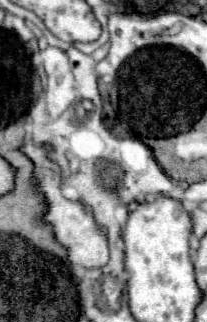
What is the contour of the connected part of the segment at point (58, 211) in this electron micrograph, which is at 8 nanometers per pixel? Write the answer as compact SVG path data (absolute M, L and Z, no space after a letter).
M31 142L21 146L21 152L35 164L33 166L33 176L37 180L37 190L43 194L45 198L45 206L47 212L43 214L43 222L49 224L53 228L53 236L55 240L67 248L67 256L69 262L73 266L85 266L85 268L103 268L109 260L109 246L107 246L107 238L105 238L105 230L99 228L93 220L93 212L91 208L83 206L81 202L71 202L67 198L61 196L59 184L61 184L61 172L59 166L51 160L47 160L45 150L33 146Z

